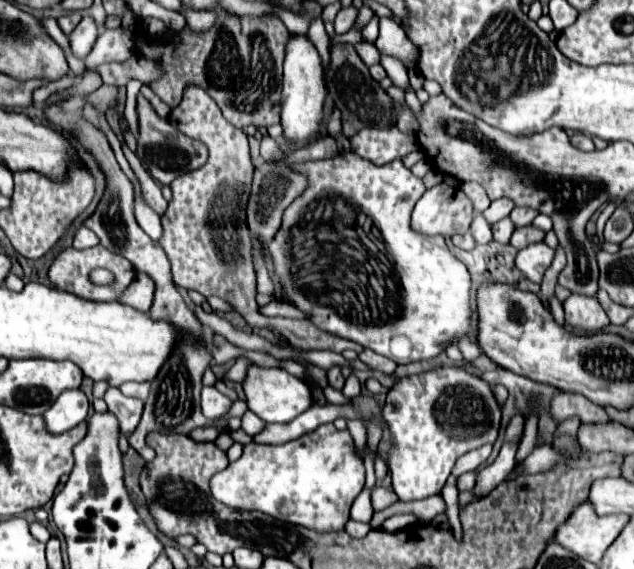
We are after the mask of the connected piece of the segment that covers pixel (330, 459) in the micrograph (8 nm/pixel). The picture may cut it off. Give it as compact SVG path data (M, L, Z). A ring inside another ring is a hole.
M324 424L316 428L316 432L278 446L250 442L244 446L244 454L236 462L230 462L226 470L212 476L210 492L218 502L234 510L258 510L314 532L342 532L350 520L350 506L364 488L364 464L352 452L352 446L354 442L348 430L338 432L334 424Z

